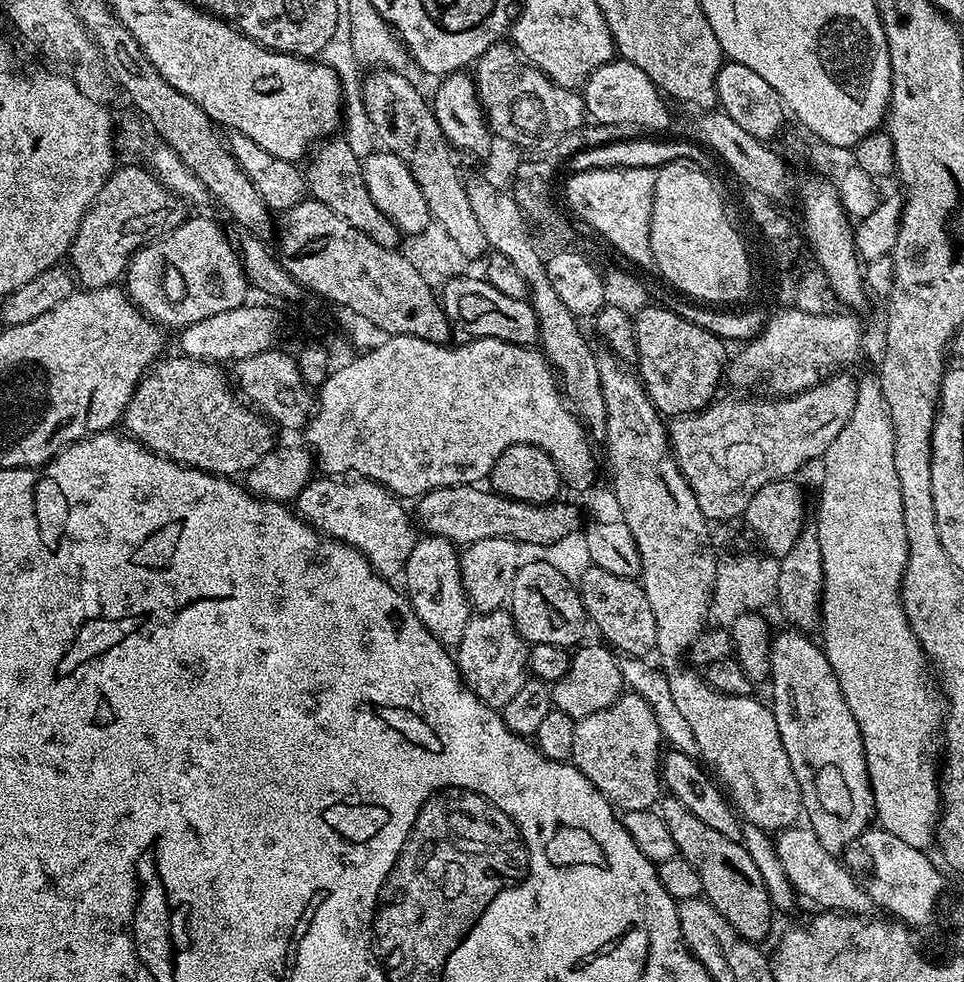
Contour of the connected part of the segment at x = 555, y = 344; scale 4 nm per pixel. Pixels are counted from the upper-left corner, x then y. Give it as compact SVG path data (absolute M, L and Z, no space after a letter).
M482 178L477 184L465 183L464 189L470 198L470 206L474 209L474 218L478 218L482 234L486 234L489 249L498 254L506 254L506 258L514 262L522 278L526 278L528 300L538 318L539 347L552 365L567 399L582 417L585 429L593 437L603 437L606 426L606 402L602 398L602 382L598 374L596 352L588 345L587 338L580 333L581 321L573 316L570 310L566 310L566 305L559 300L554 286L550 286L548 265L545 257L540 257L539 250L532 245L526 215L519 208L511 191L496 189L487 179Z

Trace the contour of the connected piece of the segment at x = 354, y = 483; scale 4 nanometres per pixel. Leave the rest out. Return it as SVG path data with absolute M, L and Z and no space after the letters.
M328 474L321 477L321 480L320 477L313 478L302 490L302 494L296 496L296 515L301 516L307 524L311 524L317 532L357 548L379 576L399 577L410 558L410 550L414 550L418 539L409 509L407 512L397 497L387 488L375 484L373 480L333 478Z

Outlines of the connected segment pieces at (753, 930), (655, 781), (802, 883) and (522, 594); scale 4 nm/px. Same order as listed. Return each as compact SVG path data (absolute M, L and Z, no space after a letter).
M665 795L659 801L660 817L670 826L670 834L674 837L674 846L680 857L694 870L698 870L698 878L702 882L702 893L707 900L734 926L734 930L743 938L753 942L764 942L772 932L772 915L774 909L767 896L766 885L762 875L754 866L754 861L740 840L726 838L726 834L718 834L714 826L706 826L706 822L694 818L678 798Z
M625 694L606 710L576 721L571 763L621 813L655 809L662 796L662 737L650 702Z
M793 826L783 829L775 837L777 856L782 862L786 876L796 892L808 898L823 911L841 912L849 916L871 917L876 910L867 889L850 874L849 870L837 860L837 855L826 850L812 828Z
M549 562L521 563L514 574L510 611L518 634L529 645L547 642L549 646L571 649L581 643L580 635L584 632L584 624L586 625L586 613L577 585L564 577L561 571L550 566Z

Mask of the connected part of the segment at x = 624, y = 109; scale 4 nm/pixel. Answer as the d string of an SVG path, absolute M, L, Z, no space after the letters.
M613 58L608 64L598 66L582 85L582 95L585 113L598 124L630 122L635 124L637 129L649 128L652 131L649 133L656 134L659 133L656 132L659 128L666 127L672 120L671 114L668 113L669 101L664 93L643 70L634 66L634 62Z

